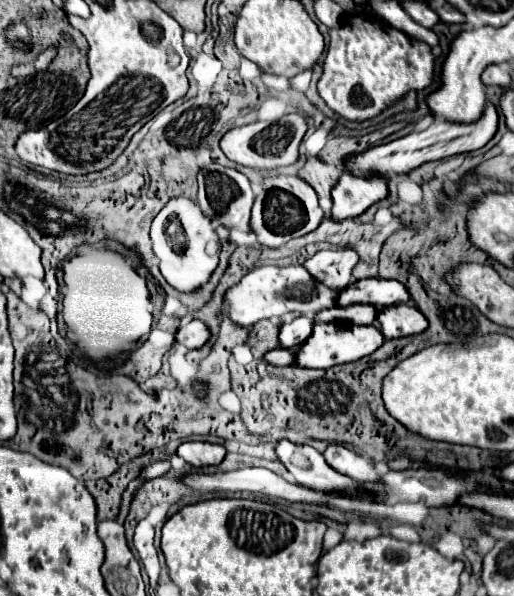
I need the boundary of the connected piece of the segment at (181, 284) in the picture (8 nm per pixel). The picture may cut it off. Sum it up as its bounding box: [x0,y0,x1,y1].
[150,197,220,293]

